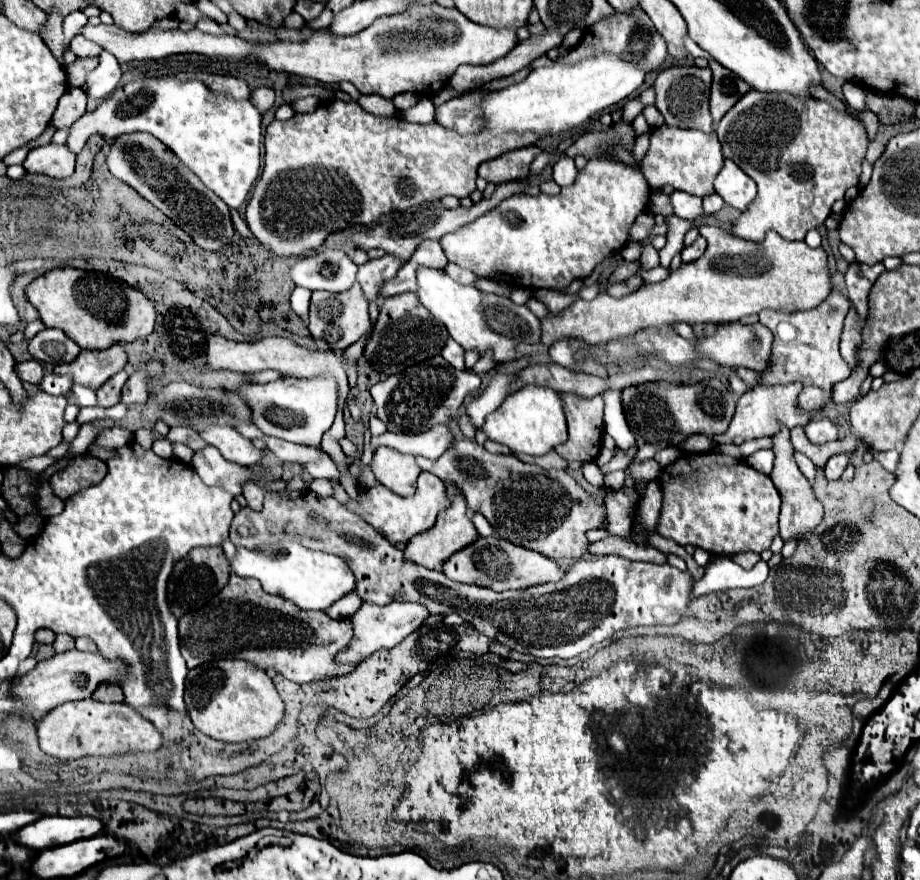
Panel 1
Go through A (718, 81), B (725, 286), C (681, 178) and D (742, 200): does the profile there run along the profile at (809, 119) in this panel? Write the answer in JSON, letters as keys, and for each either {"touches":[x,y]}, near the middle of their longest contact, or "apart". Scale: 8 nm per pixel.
{"A":{"touches":[733,106]},"B":{"touches":[764,237]},"C":{"touches":[720,145]},"D":{"touches":[747,175]}}

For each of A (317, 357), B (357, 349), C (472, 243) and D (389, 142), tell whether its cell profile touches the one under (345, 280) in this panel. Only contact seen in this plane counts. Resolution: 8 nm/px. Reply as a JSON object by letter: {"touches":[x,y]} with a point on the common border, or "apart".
{"A":"apart","B":"apart","C":"apart","D":{"touches":[298,257]}}

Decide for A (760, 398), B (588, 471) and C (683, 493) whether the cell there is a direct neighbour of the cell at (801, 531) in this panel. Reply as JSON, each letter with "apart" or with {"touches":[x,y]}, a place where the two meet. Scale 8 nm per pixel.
{"A":{"touches":[780,429]},"B":"apart","C":{"touches":[780,502]}}

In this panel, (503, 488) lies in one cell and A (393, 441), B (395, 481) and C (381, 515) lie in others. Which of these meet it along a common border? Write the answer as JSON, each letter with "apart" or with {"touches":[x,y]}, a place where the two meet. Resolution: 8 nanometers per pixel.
{"A":{"touches":[431,458]},"B":{"touches":[417,464]},"C":{"touches":[433,473]}}

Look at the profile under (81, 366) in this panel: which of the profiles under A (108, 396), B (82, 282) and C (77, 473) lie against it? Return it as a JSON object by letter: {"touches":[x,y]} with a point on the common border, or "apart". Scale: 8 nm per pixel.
{"A":{"touches":[110,377]},"B":{"touches":[101,349]},"C":"apart"}

